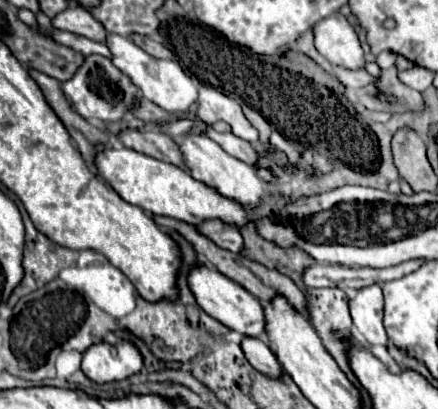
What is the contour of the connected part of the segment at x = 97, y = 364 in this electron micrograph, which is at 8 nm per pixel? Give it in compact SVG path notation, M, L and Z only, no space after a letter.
M110 343L90 345L82 357L82 371L94 383L112 383L136 375L142 369L142 357L132 343L118 347Z

